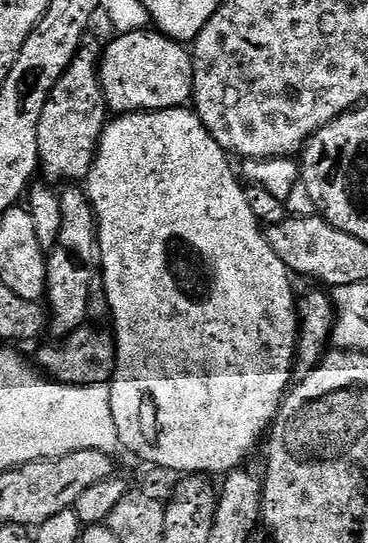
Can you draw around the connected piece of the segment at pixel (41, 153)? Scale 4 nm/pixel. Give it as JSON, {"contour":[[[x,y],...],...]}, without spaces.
{"contour":[[[83,41],[79,46],[76,56],[70,61],[70,67],[60,76],[60,80],[52,88],[48,100],[44,104],[44,112],[40,116],[38,125],[38,161],[40,174],[47,183],[62,182],[61,184],[78,184],[90,174],[94,163],[94,155],[98,153],[98,142],[102,138],[102,132],[108,125],[108,107],[106,93],[102,91],[102,79],[98,76],[98,70],[102,61],[104,46],[100,41]]]}

